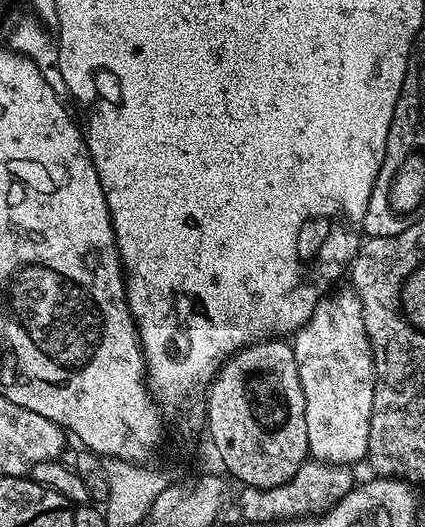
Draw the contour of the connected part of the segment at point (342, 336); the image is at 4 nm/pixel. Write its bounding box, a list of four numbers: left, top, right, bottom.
[292,290,376,466]

